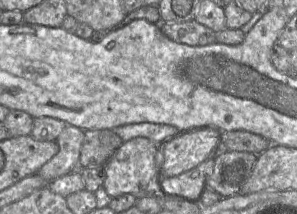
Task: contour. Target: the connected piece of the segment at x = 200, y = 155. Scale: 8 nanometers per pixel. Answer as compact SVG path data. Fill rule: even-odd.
M211 131L184 135L170 142L164 149L165 178L178 176L201 163L208 163L218 147L219 140Z

